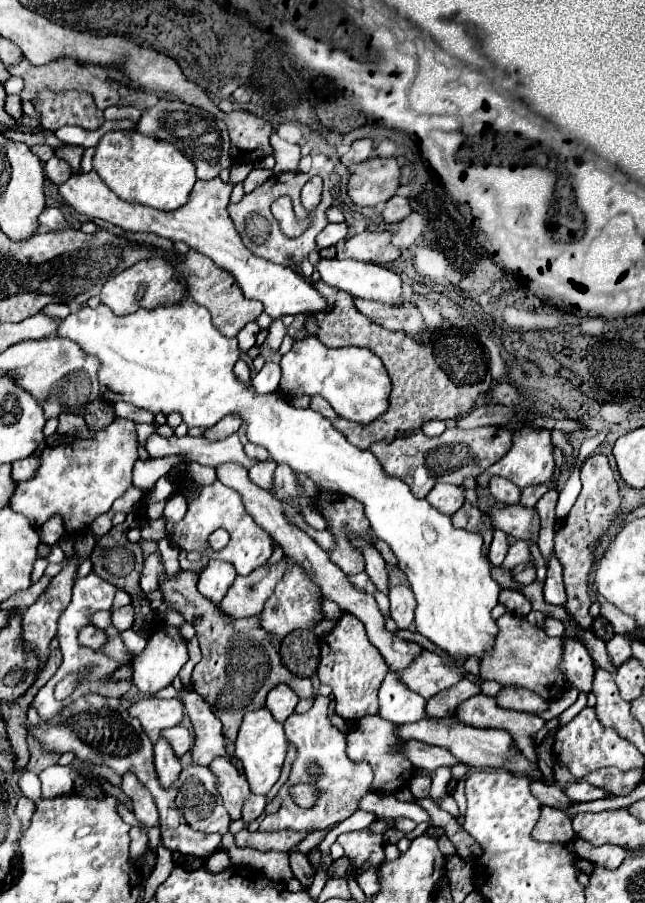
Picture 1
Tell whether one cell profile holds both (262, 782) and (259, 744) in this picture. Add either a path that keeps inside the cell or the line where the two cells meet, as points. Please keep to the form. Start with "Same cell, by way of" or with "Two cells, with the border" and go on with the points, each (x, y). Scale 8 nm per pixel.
Same cell, by way of (251, 767)

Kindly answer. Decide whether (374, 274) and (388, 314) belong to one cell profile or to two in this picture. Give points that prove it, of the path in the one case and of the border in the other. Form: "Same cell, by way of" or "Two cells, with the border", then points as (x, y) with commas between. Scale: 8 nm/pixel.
Two cells, with the border (353, 298), (361, 297), (362, 299), (382, 301), (382, 303), (389, 304), (399, 303), (399, 300), (402, 300), (403, 298)

